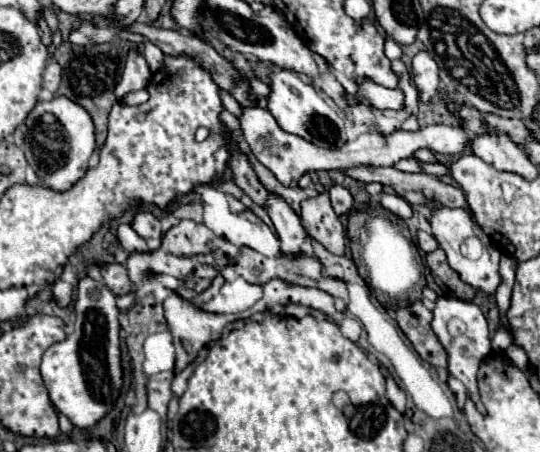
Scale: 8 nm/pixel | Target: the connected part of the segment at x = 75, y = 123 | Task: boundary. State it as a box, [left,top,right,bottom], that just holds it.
[24,96,96,192]

